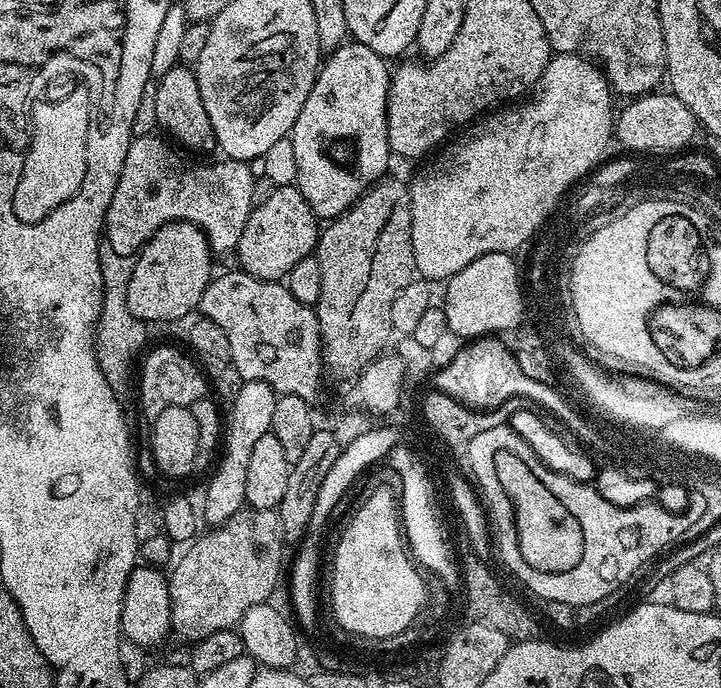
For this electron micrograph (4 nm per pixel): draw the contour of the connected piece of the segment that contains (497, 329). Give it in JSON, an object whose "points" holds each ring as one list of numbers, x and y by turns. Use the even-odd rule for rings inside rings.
{"points":[[506,252,486,254,447,280,448,293,444,296,442,307,450,332,458,338,479,338,503,334,519,323,526,309,526,296,522,291,522,276,520,280,520,272,512,260,515,259]]}

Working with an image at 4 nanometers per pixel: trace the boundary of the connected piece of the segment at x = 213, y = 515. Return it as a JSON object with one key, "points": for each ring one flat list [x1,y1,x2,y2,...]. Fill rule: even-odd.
{"points":[[245,380,239,386,241,388,232,400,232,409,226,412,226,427,222,432,222,451,215,465,216,473,209,478,208,489,204,492,202,520,208,526,225,524,246,507,246,469,250,466,250,453,254,451,258,438,272,430,276,391,264,380]]}

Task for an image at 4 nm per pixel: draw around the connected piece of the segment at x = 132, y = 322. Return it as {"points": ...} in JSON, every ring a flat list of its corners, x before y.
{"points":[[103,247,100,251,99,269,102,270,103,300,99,320,93,331,95,358,107,385,118,394,124,394,127,390,128,379,131,376,133,379,134,376,132,359,145,351,144,343,148,340,149,325,134,314,130,314,130,306,126,302,126,290,130,286,133,263,133,257,118,254,110,247]]}

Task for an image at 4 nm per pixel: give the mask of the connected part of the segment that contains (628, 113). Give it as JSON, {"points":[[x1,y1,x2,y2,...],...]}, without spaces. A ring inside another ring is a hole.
{"points":[[653,90,647,96,638,96,627,101,624,109,619,109,614,120,614,136,636,154,680,154,692,144,696,136,698,119,686,108,686,103,668,90],[680,140,680,144,672,144]]}

